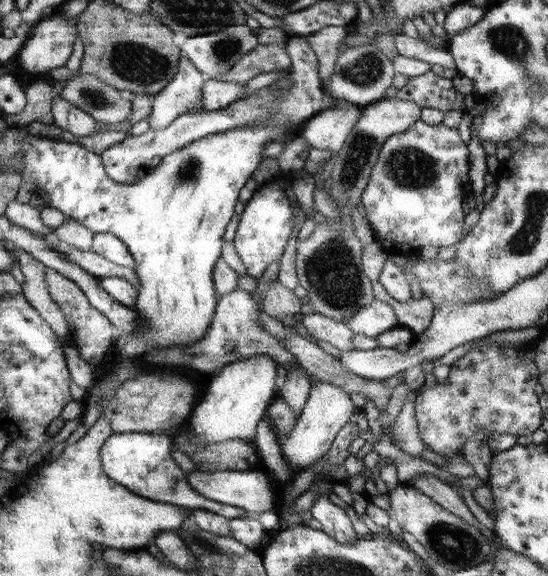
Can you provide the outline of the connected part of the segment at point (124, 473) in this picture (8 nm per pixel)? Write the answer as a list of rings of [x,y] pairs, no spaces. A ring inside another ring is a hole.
[[[140,431],[139,433],[112,433],[100,449],[104,472],[113,481],[122,483],[127,489],[138,496],[154,502],[184,506],[190,509],[206,509],[220,516],[229,518],[244,518],[250,516],[242,508],[222,504],[201,495],[190,483],[172,459],[174,442],[171,436]]]

